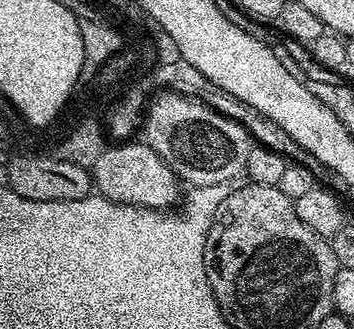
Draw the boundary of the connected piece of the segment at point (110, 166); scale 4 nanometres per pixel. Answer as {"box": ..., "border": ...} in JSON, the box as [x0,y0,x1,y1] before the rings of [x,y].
{"box":[92,141,180,209],"border":[[[122,141],[117,145],[107,146],[101,153],[100,159],[92,168],[92,183],[97,194],[103,199],[111,199],[114,203],[123,203],[129,207],[145,207],[147,209],[170,209],[174,202],[177,204],[180,180],[177,175],[164,165],[164,161],[144,141]]]}

